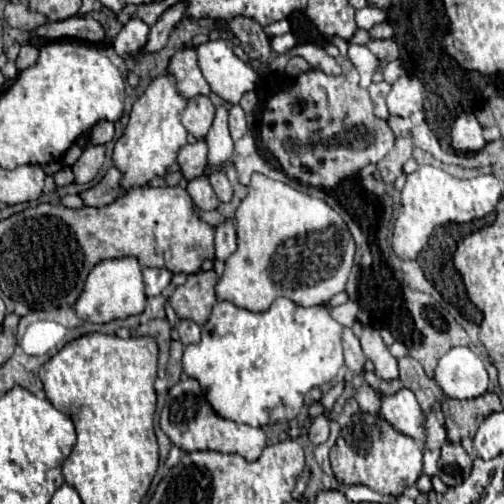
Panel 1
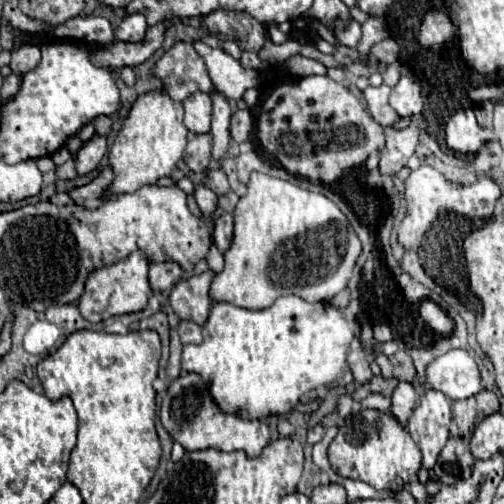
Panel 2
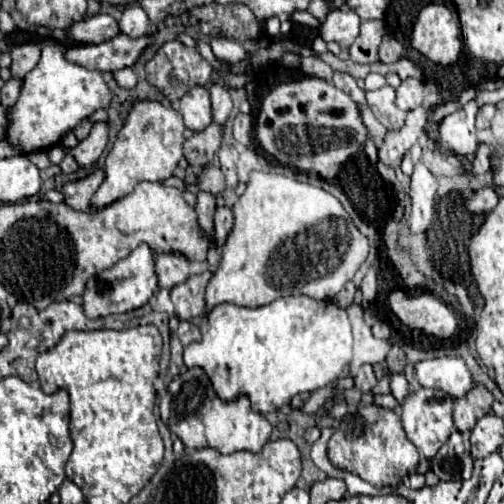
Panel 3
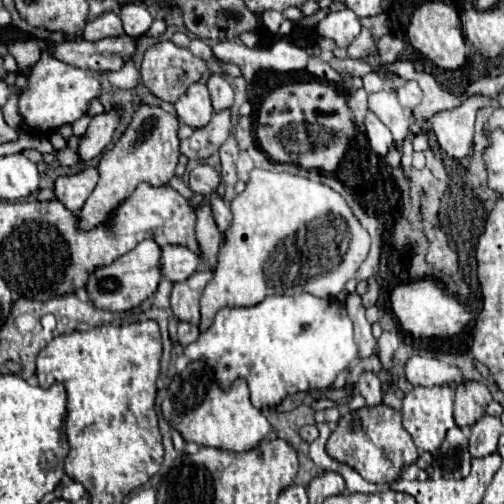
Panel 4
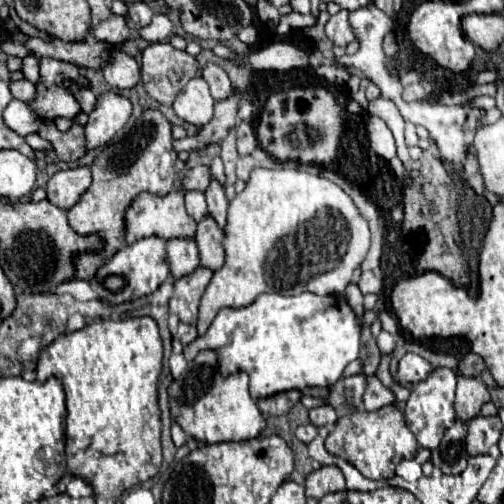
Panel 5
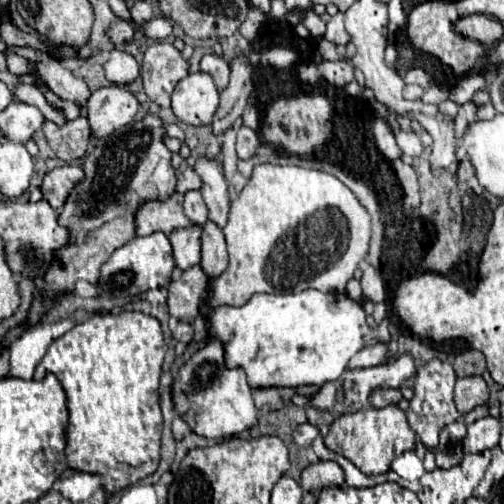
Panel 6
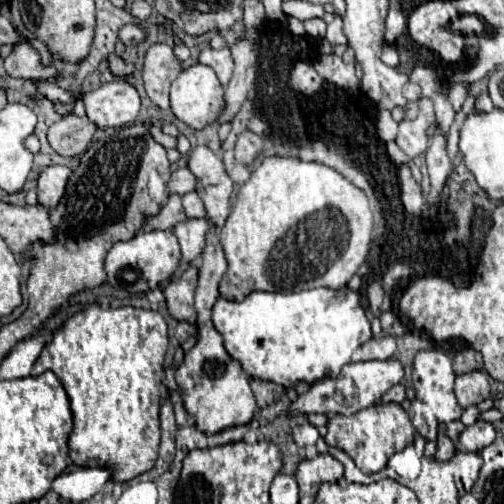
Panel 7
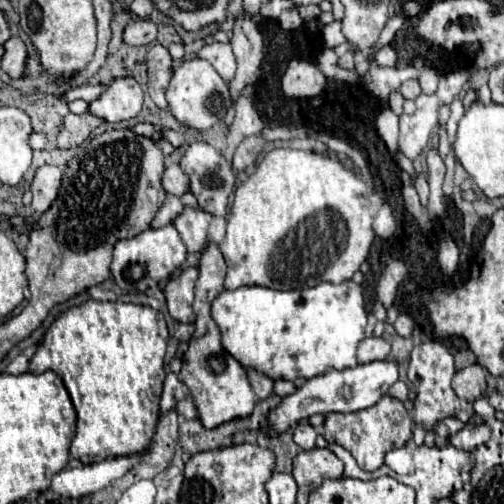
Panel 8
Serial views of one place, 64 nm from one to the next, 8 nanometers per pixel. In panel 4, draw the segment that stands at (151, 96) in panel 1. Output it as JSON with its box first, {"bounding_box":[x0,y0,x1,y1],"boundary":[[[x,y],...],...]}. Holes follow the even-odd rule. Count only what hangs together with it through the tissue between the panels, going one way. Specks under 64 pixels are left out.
{"bounding_box":[78,106,180,230],"boundary":[[[140,106],[132,118],[132,124],[124,132],[124,136],[112,146],[110,152],[100,156],[96,166],[98,170],[98,184],[84,202],[84,208],[78,212],[78,228],[92,230],[100,224],[106,224],[114,210],[136,190],[140,182],[148,182],[150,186],[166,186],[178,164],[178,128],[180,122],[176,116],[170,116],[158,106]]]}

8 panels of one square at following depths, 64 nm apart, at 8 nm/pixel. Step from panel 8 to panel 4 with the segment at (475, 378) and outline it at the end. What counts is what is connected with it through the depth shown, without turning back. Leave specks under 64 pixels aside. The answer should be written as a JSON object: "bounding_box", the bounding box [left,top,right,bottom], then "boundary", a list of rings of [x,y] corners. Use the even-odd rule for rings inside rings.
{"bounding_box":[456,380,490,426],"boundary":[[[466,380],[466,384],[460,384],[460,388],[456,388],[458,424],[460,426],[472,424],[474,418],[478,416],[478,412],[480,412],[480,416],[484,414],[484,408],[488,402],[490,402],[490,390],[482,382]]]}

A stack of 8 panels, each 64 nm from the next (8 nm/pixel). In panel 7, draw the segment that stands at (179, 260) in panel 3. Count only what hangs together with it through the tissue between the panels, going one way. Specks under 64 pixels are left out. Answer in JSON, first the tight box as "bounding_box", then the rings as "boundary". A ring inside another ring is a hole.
{"bounding_box":[174,218,210,262],"boundary":[[[186,218],[184,222],[174,226],[174,234],[178,236],[182,248],[182,262],[196,262],[204,250],[206,232],[210,230],[208,218]]]}

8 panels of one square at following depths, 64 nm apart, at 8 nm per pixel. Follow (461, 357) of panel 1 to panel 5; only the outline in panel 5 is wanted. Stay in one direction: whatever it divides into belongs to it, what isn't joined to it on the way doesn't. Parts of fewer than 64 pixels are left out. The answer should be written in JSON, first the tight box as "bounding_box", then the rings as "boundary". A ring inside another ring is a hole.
{"bounding_box":[394,352,434,384],"boundary":[[[408,352],[408,354],[404,354],[404,356],[400,358],[394,380],[396,380],[398,384],[406,384],[406,382],[416,384],[416,382],[420,382],[420,380],[426,380],[432,370],[434,370],[432,364],[428,364],[428,362],[426,362],[424,358],[420,358],[418,354]]]}

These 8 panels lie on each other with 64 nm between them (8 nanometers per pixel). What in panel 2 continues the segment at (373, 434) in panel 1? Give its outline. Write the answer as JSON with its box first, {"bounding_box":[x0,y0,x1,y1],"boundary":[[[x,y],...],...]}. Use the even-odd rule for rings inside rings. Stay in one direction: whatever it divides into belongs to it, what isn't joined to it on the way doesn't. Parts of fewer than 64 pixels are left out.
{"bounding_box":[328,408,422,492],"boundary":[[[362,408],[350,418],[346,418],[346,424],[340,426],[336,438],[330,442],[328,458],[332,468],[340,476],[362,480],[376,490],[392,492],[398,492],[406,482],[412,482],[422,462],[420,448],[410,438],[406,428],[400,426],[400,422],[392,414],[368,408]]]}

